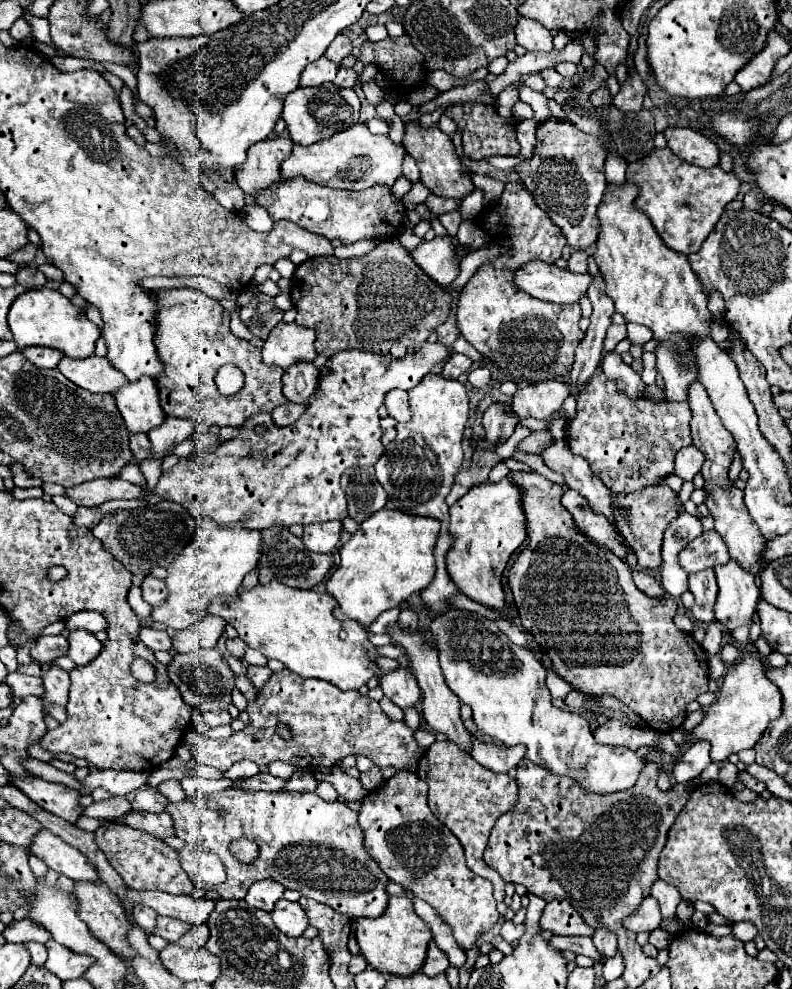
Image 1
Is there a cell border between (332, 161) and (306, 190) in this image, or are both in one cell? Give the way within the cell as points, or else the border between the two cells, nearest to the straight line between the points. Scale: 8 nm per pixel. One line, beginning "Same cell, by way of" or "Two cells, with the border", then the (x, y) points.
Two cells, with the border (282, 179), (304, 176), (307, 180), (312, 180), (329, 188), (350, 191), (368, 190), (376, 185), (391, 188)

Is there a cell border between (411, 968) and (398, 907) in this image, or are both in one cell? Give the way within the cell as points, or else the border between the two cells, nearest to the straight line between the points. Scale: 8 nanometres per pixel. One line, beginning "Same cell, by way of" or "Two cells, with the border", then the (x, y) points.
Same cell, by way of (412, 967), (403, 954)

